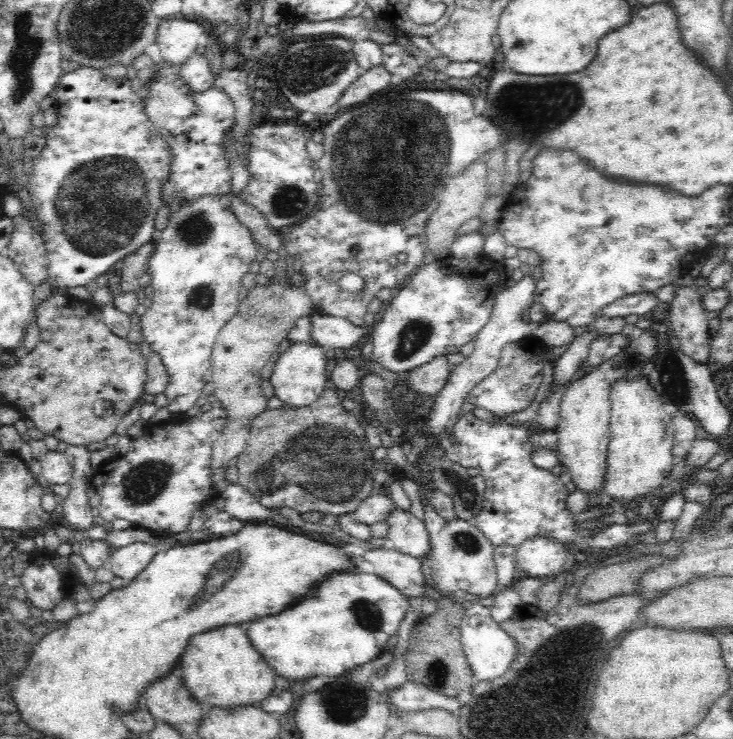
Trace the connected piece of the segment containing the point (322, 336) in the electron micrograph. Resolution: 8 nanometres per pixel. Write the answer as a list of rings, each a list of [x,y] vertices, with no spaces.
[[[314,312],[310,319],[311,342],[327,350],[350,348],[366,332],[366,326],[355,327],[352,322],[342,317]]]

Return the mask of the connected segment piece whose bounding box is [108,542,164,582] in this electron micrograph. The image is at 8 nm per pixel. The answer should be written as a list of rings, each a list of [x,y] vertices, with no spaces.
[[[134,542],[123,548],[112,550],[108,569],[114,576],[129,582],[143,568],[146,568],[152,557],[162,548],[164,548],[163,545]]]

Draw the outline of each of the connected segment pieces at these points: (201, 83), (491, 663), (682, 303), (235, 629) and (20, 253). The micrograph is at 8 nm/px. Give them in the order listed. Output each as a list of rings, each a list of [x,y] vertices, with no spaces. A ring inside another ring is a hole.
[[[193,55],[184,65],[178,66],[175,75],[190,93],[208,90],[214,84],[214,74],[204,56]]]
[[[493,596],[482,599],[480,602],[477,600],[472,603],[472,607],[469,610],[463,612],[463,618],[460,620],[460,644],[462,645],[462,651],[466,655],[466,661],[470,665],[470,670],[472,674],[476,676],[476,680],[492,680],[502,676],[508,667],[510,666],[512,660],[514,660],[514,642],[512,642],[512,637],[508,636],[499,624],[491,619],[491,607],[493,606]]]
[[[692,286],[677,287],[670,302],[669,318],[672,332],[678,338],[681,351],[697,363],[709,359],[711,335],[708,331],[707,310],[703,307],[704,293]]]
[[[226,625],[192,636],[178,665],[182,669],[180,679],[184,687],[205,710],[218,707],[231,712],[238,707],[259,706],[276,688],[274,669],[252,646],[244,627],[238,625]]]
[[[18,213],[10,218],[12,236],[6,246],[6,255],[18,265],[20,273],[30,284],[38,286],[49,279],[49,258],[41,233],[34,230],[28,218]]]

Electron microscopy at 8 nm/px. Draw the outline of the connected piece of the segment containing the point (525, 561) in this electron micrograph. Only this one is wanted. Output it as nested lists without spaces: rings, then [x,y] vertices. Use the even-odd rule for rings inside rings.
[[[534,536],[517,547],[518,566],[529,576],[552,576],[566,564],[567,548],[544,536]]]

